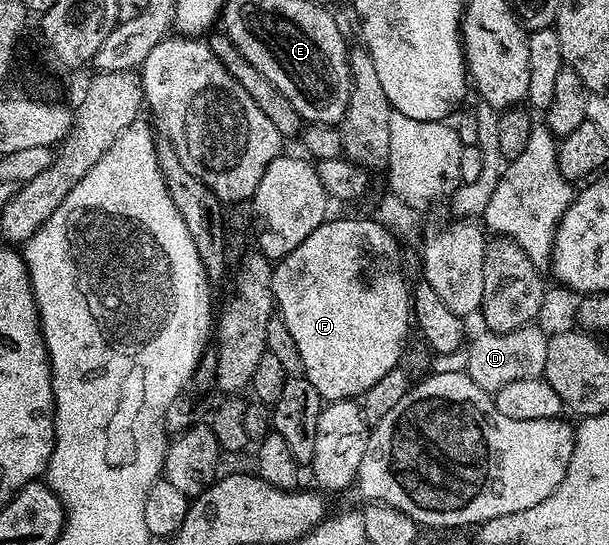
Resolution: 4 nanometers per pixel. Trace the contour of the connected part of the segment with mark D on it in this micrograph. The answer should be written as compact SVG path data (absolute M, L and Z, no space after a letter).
M530 323L506 333L481 331L481 334L474 341L472 338L467 345L469 358L465 369L469 377L475 379L475 383L479 383L479 387L496 394L497 390L507 387L507 383L515 383L515 379L542 376L547 363L547 343L550 334L544 333L539 326L540 324Z

